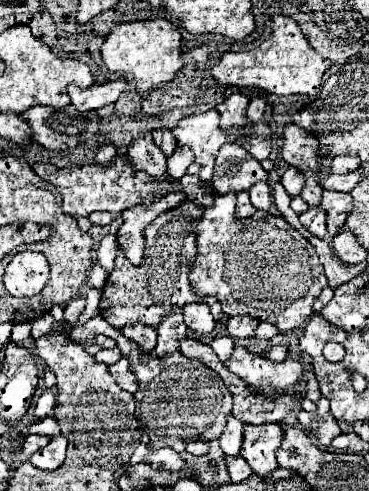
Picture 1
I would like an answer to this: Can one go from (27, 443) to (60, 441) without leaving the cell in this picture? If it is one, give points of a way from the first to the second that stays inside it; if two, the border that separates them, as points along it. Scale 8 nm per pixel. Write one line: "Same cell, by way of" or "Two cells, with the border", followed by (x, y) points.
Two cells, with the border (28, 459), (32, 457), (32, 454), (47, 446), (51, 439)

